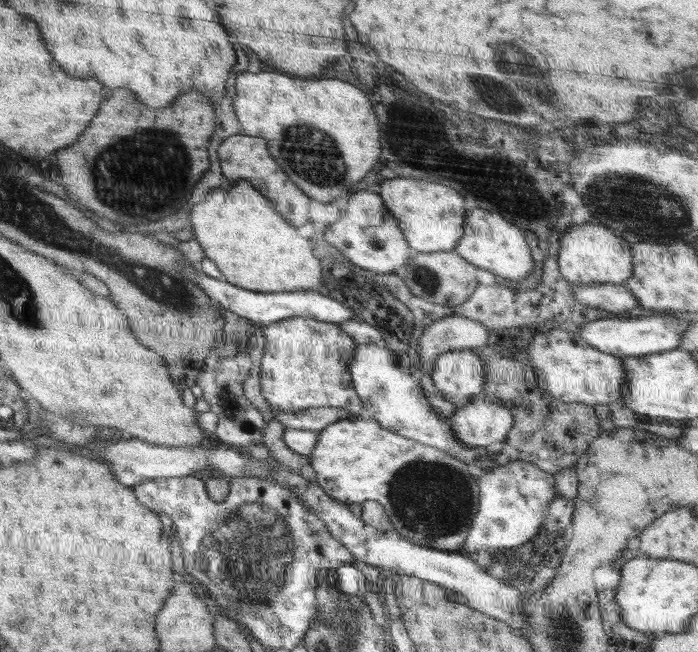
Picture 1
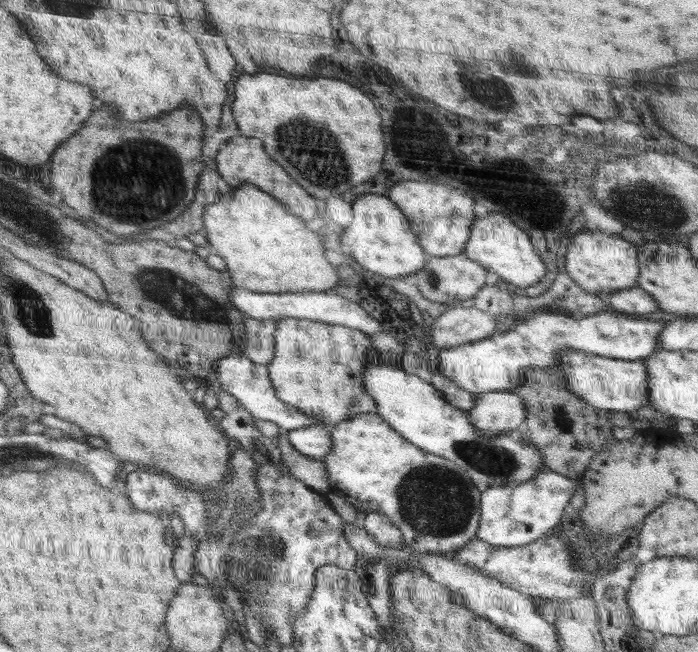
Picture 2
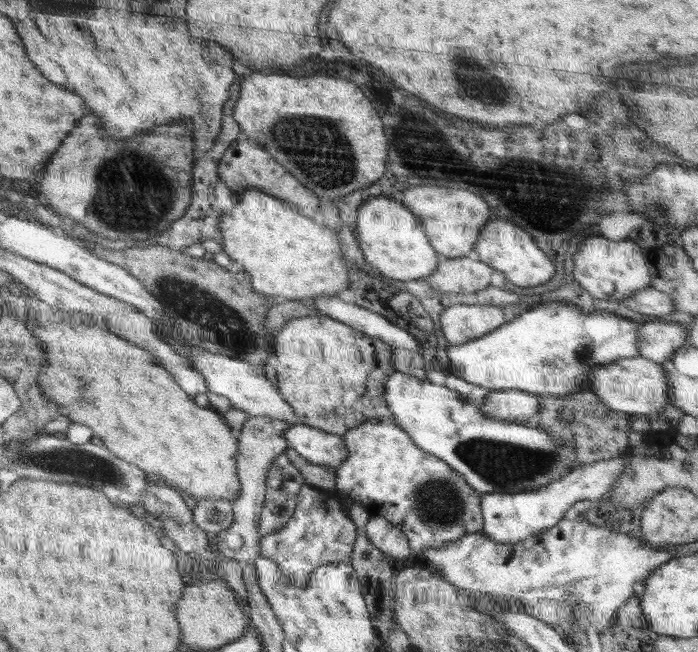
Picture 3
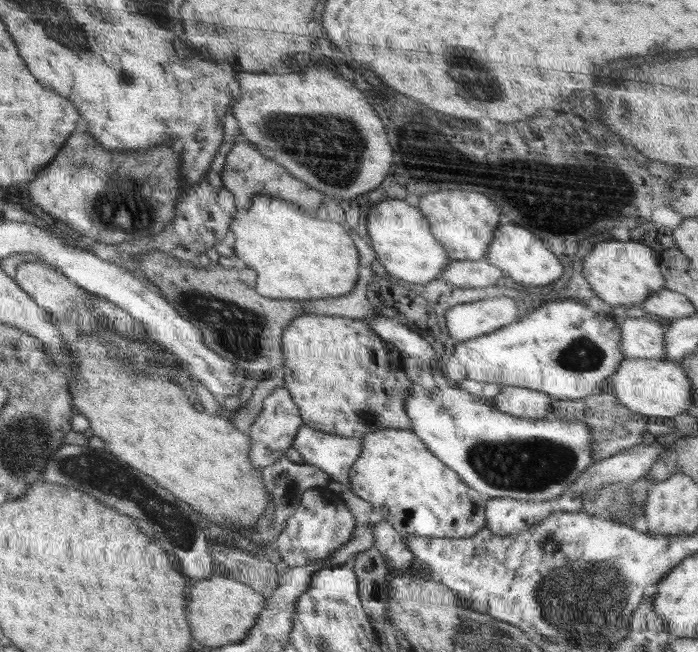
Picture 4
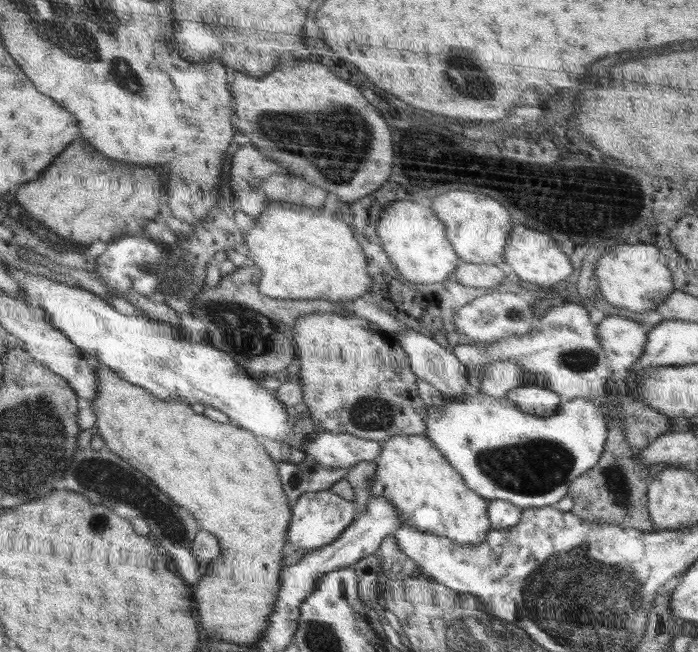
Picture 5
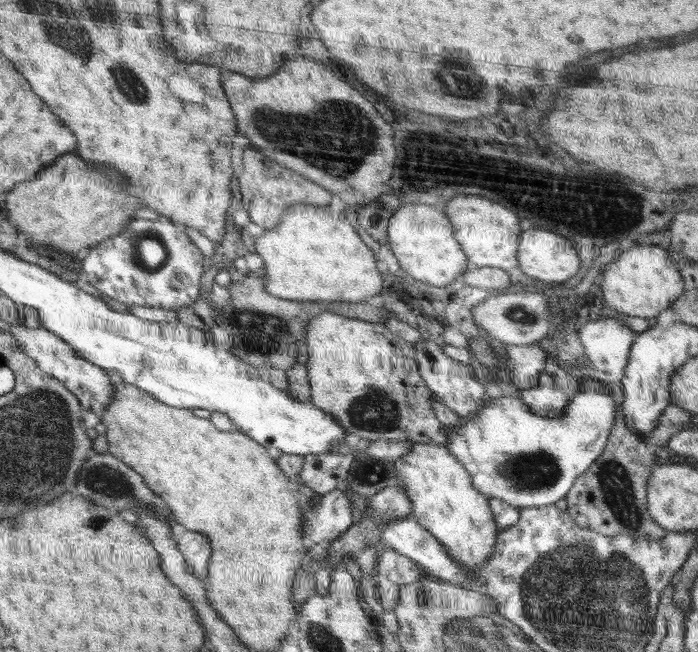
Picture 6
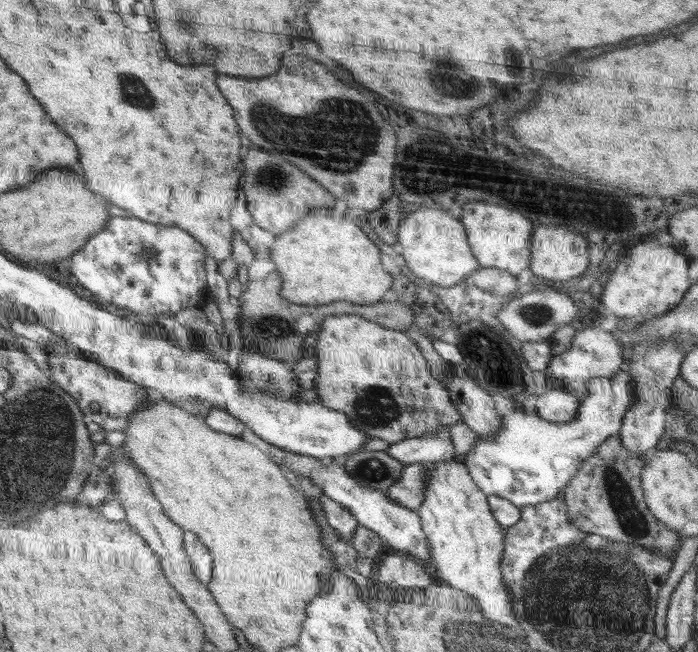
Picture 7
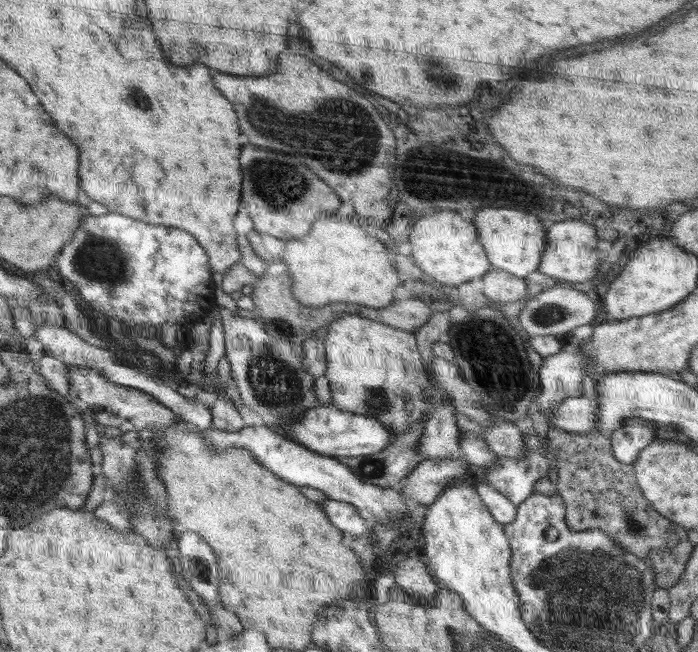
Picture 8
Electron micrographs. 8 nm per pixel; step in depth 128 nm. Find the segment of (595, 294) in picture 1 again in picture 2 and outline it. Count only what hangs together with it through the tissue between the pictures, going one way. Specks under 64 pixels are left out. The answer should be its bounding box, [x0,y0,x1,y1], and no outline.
[599,287,659,314]

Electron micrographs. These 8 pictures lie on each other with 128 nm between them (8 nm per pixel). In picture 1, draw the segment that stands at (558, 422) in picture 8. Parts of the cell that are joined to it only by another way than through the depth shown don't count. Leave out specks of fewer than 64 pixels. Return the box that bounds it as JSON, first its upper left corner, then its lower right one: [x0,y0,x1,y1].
[448,399,514,447]

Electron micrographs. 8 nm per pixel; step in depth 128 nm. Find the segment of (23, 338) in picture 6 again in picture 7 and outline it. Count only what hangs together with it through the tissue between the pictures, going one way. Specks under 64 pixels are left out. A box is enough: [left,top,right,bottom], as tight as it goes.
[44,343,163,430]

